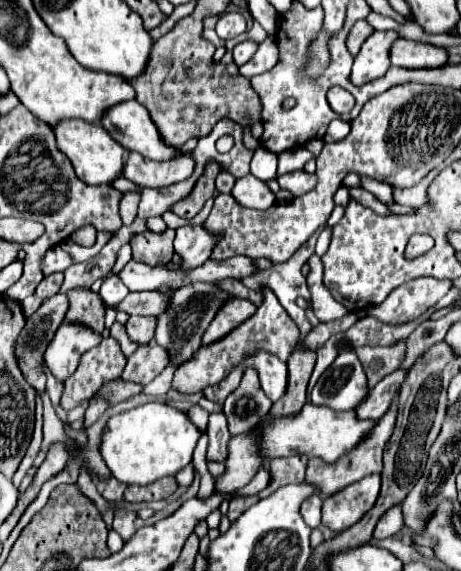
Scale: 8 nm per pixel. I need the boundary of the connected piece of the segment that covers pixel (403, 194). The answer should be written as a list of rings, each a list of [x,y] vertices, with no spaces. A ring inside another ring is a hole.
[[[432,170],[428,176],[424,176],[418,182],[418,186],[412,186],[412,188],[394,188],[394,200],[398,204],[410,206],[410,208],[418,208],[418,206],[426,204],[426,188],[434,180],[436,174],[438,174],[438,170]]]

